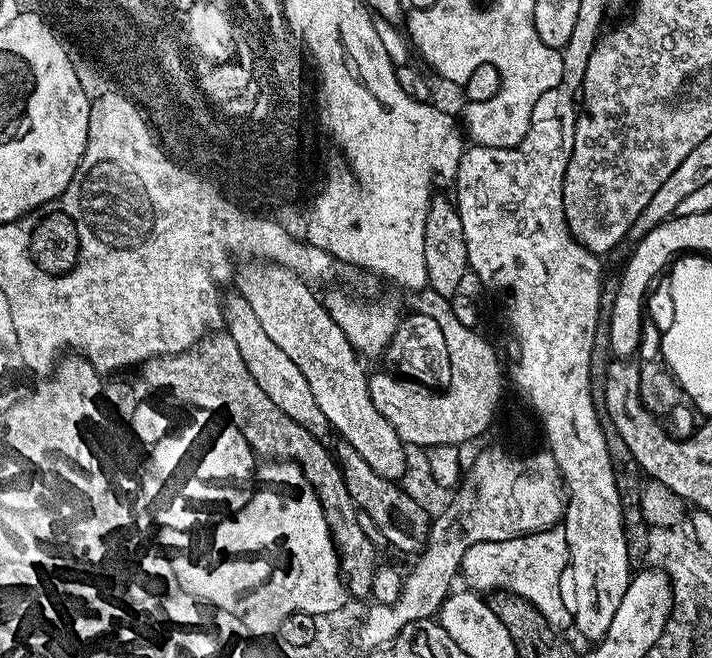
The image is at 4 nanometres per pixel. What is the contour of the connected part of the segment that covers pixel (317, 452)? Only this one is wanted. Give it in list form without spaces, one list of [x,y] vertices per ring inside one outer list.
[[[209,331],[193,348],[179,352],[176,356],[158,356],[148,360],[139,365],[138,372],[144,375],[150,387],[172,392],[174,399],[189,404],[192,410],[211,412],[234,425],[257,457],[264,459],[265,456],[268,462],[291,462],[298,465],[328,517],[328,528],[332,531],[332,542],[340,557],[340,570],[347,595],[369,595],[378,567],[376,548],[371,538],[364,533],[365,525],[346,490],[344,476],[340,473],[333,453],[324,449],[325,441],[316,440],[310,430],[298,426],[294,418],[270,402],[262,386],[258,386],[250,370],[246,370],[246,362],[242,362],[242,354],[238,354],[238,346],[234,346],[234,338],[230,338],[227,331]]]

